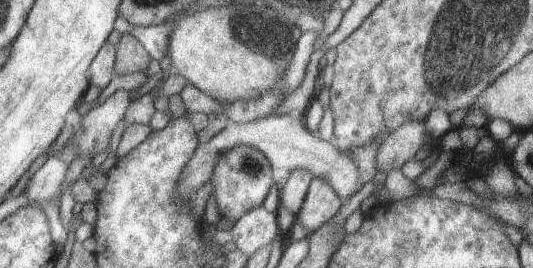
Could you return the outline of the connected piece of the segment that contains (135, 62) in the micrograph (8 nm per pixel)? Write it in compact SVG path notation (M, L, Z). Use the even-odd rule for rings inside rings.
M129 33L122 34L116 45L116 57L115 75L135 74L135 72L146 74L152 58L140 40Z

